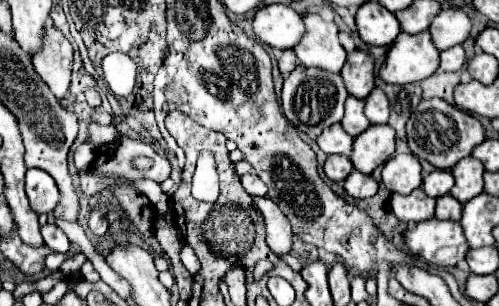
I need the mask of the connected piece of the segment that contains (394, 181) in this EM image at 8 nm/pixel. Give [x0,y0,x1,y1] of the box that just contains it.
[382,154,422,194]

